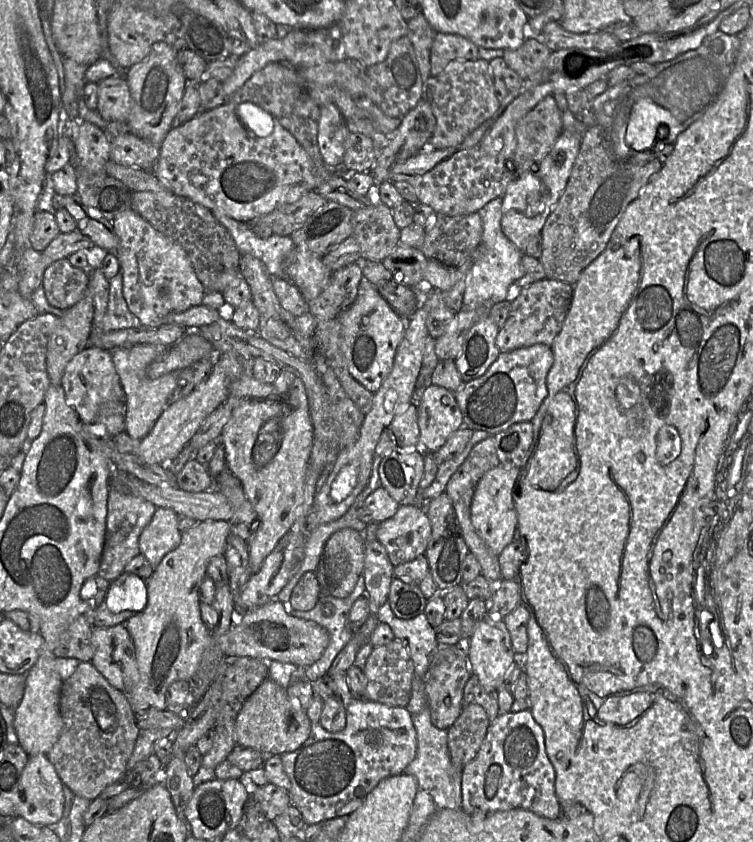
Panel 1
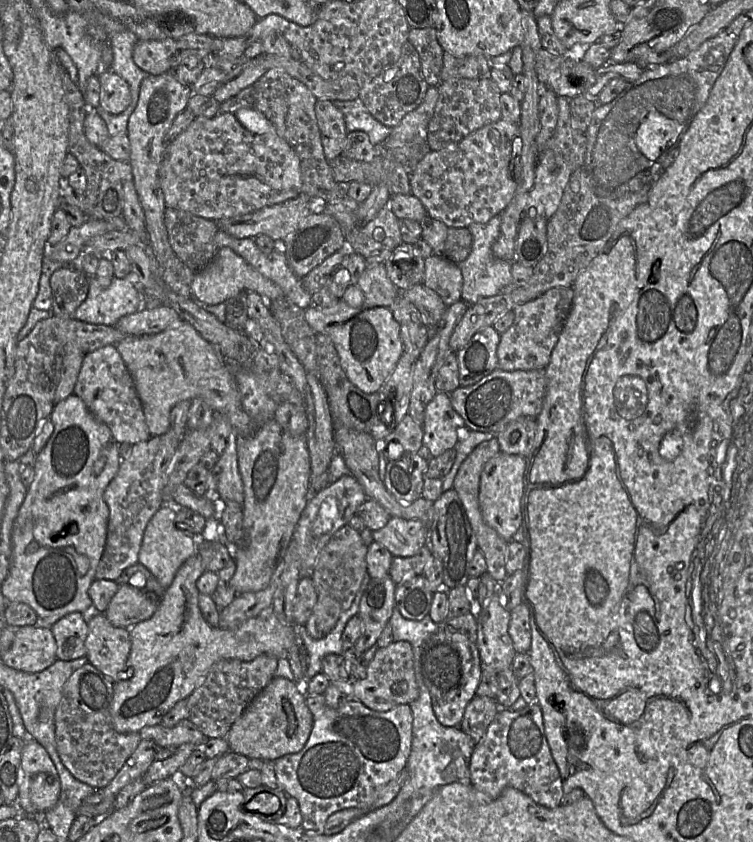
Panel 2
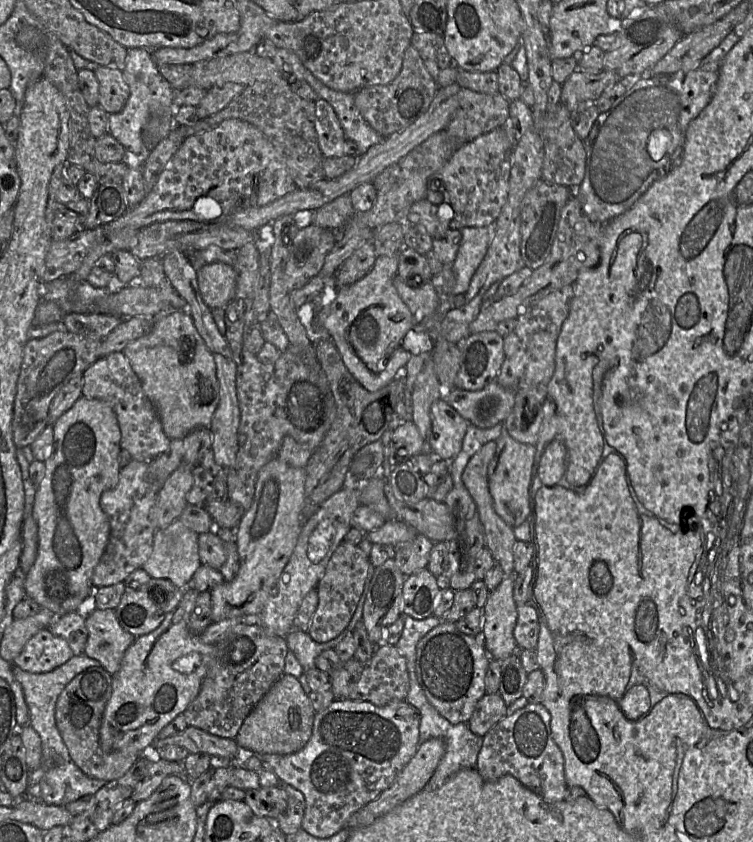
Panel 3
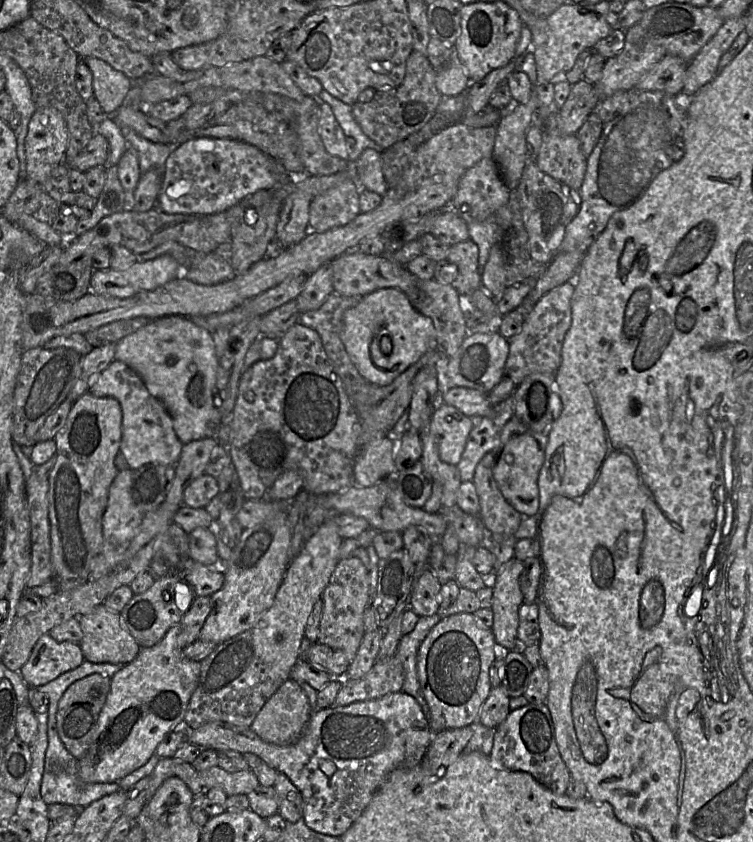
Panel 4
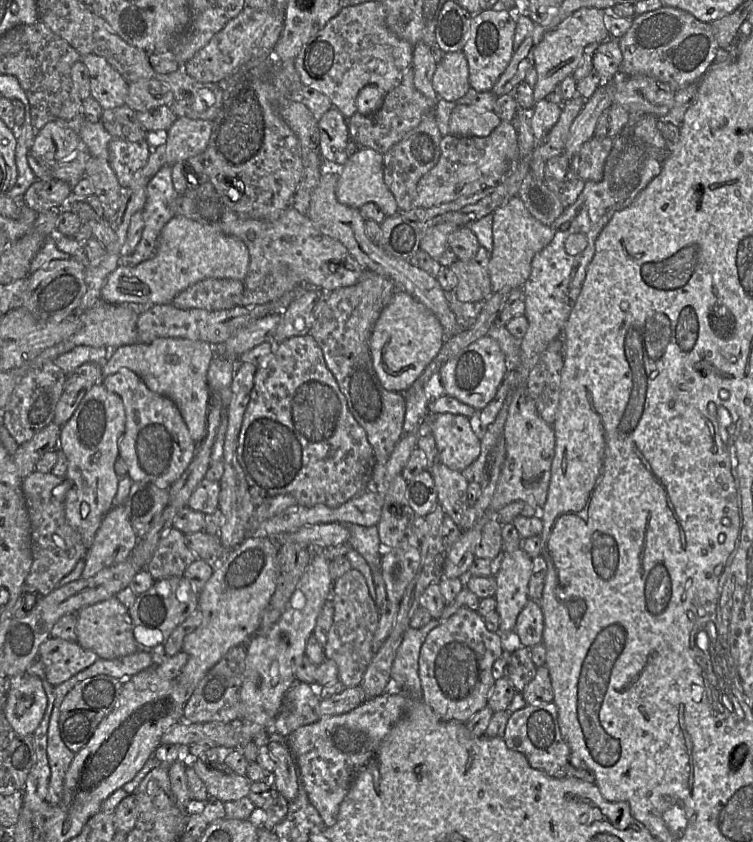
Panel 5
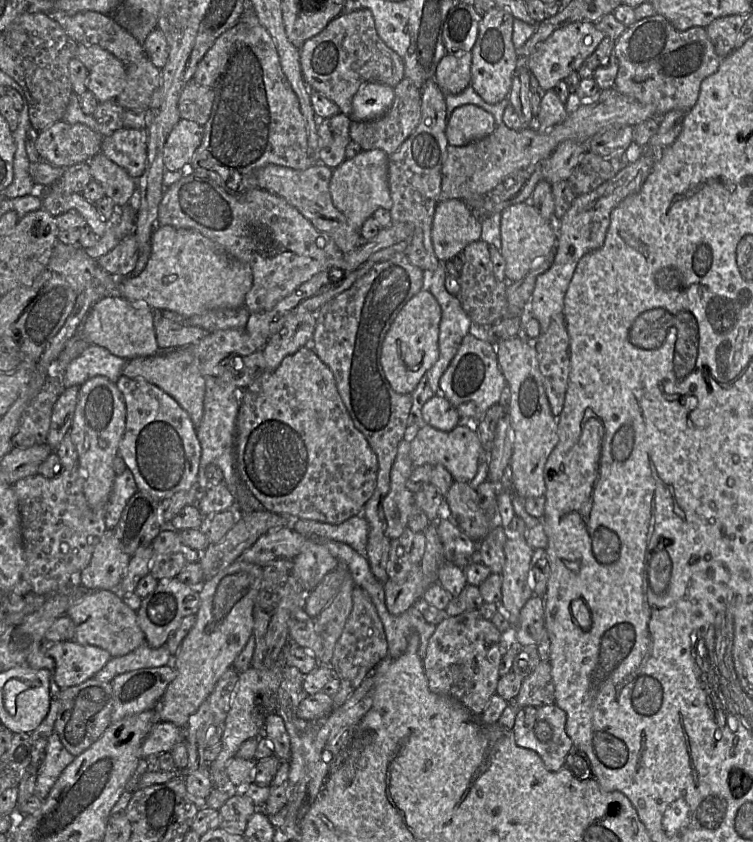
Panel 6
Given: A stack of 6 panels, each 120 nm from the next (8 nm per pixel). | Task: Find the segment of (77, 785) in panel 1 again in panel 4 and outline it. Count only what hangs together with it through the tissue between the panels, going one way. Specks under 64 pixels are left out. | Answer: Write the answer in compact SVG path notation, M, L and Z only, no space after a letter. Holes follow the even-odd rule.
M94 673L72 683L62 695L57 708L56 723L58 735L65 748L77 759L87 753L99 714L106 702L111 687L111 678Z

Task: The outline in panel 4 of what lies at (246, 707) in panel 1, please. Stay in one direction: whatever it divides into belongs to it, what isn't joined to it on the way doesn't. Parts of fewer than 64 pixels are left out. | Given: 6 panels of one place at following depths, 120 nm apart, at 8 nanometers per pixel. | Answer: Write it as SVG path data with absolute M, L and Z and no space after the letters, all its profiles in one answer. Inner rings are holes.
M289 678L265 702L249 728L265 742L290 745L302 736L312 713L306 694L298 682Z

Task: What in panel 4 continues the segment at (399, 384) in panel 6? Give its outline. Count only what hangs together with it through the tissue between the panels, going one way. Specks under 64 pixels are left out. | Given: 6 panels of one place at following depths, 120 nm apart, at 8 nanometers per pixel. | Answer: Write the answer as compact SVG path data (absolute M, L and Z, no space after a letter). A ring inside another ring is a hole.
M394 288L369 293L363 296L355 307L347 310L343 316L340 338L359 374L369 383L379 387L391 384L430 349L436 349L436 331L432 320L415 310L407 296Z

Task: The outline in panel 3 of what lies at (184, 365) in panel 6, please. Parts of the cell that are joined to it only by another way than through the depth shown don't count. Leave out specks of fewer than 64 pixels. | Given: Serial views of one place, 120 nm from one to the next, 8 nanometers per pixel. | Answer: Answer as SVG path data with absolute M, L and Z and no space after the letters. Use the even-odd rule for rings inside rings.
M172 310L156 317L151 331L129 342L122 352L157 410L168 438L184 440L197 428L210 428L220 401L220 384L214 356L187 310Z

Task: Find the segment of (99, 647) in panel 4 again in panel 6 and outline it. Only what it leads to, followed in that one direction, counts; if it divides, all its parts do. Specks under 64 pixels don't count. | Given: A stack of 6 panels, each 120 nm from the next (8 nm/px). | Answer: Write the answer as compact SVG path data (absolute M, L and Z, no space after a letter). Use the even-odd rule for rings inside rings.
M115 590L82 591L74 597L66 615L74 623L74 641L100 647L112 657L125 655L144 642L136 611L129 608Z

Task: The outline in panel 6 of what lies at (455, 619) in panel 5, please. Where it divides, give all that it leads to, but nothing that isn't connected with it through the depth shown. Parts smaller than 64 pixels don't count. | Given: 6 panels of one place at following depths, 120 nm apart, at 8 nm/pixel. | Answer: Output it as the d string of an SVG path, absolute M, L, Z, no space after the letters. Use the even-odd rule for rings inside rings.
M477 610L447 616L436 626L423 659L430 690L455 698L474 714L481 715L496 693L500 678L499 666L504 653L496 645L500 645L501 637L502 633L491 620L484 619Z

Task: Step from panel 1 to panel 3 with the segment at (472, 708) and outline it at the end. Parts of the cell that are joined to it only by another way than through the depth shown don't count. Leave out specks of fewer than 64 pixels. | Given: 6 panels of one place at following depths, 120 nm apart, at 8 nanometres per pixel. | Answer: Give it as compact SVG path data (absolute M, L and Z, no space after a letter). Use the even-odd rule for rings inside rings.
M486 693L477 702L467 722L469 729L475 735L483 738L496 723L507 716L507 707L499 693Z

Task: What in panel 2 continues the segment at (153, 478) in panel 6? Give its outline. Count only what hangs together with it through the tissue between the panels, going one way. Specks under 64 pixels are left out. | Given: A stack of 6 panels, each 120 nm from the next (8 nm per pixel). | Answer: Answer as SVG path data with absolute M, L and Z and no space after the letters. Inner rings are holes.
M108 345L84 355L74 395L83 400L88 410L109 427L119 444L134 445L151 438L134 381L116 345Z

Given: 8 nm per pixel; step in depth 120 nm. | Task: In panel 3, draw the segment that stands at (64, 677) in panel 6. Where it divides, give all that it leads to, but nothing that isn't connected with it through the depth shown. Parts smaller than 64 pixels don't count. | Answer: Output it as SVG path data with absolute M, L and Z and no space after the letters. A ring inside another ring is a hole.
M46 628L38 631L26 642L12 665L30 673L46 673L61 666L73 656L67 641L53 635Z

